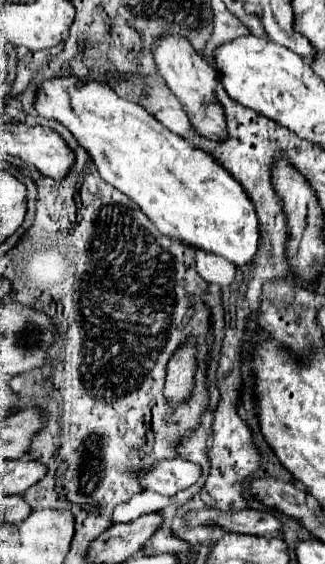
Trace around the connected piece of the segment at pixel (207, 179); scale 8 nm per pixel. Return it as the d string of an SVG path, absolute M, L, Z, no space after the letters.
M60 77L44 81L40 85L36 111L40 117L54 119L68 127L76 135L78 143L92 155L102 179L106 179L110 185L134 199L164 235L220 255L236 267L246 267L254 261L260 241L260 231L256 223L258 219L240 183L210 153L194 147L180 135L166 129L142 105L118 97L108 85L100 85L94 81L78 81L74 77Z

